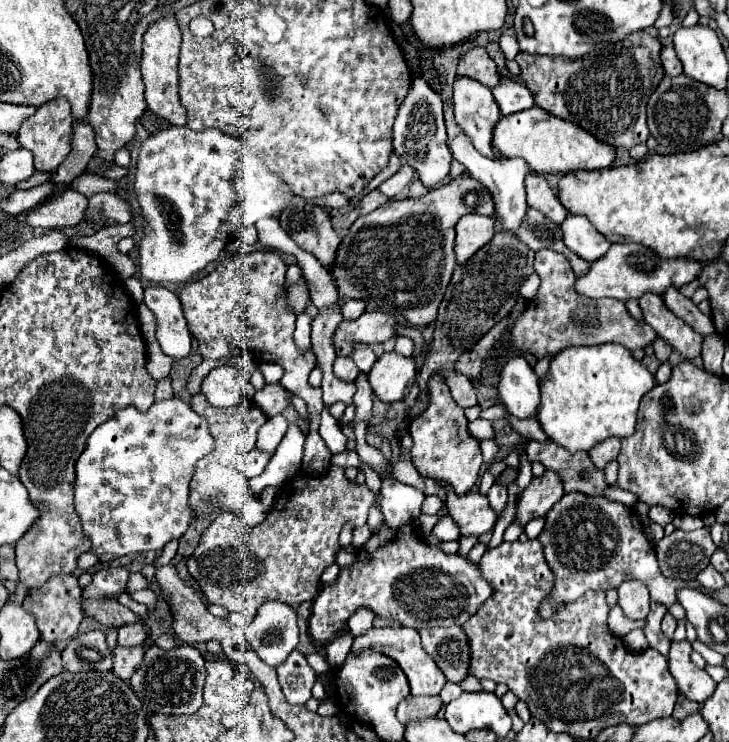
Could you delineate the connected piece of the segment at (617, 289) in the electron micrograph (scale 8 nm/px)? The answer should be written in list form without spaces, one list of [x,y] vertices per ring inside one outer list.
[[[625,242],[625,244],[613,244],[605,256],[601,256],[595,262],[589,262],[589,270],[577,278],[575,288],[583,296],[591,298],[617,298],[617,300],[629,300],[629,298],[641,298],[645,292],[655,292],[663,294],[669,286],[683,286],[691,280],[695,280],[701,272],[701,264],[695,260],[681,260],[681,258],[671,258],[665,260],[657,256],[651,248],[635,244],[635,242]]]

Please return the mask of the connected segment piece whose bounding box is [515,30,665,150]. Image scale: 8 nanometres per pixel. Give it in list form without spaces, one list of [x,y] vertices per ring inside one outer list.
[[[645,30],[631,32],[625,40],[613,44],[607,56],[589,54],[569,60],[563,56],[519,52],[515,62],[521,68],[519,78],[533,92],[535,106],[589,130],[589,134],[615,150],[629,150],[647,142],[647,100],[665,76],[661,68],[661,42],[657,36]]]

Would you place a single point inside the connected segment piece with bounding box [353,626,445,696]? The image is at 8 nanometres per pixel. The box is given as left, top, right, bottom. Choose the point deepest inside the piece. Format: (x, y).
(402, 644)

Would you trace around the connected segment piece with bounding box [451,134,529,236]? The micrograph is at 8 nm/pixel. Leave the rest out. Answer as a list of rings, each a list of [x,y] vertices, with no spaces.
[[[459,134],[451,142],[451,154],[465,166],[469,176],[479,180],[483,184],[483,188],[491,194],[501,232],[509,232],[509,234],[517,236],[517,230],[525,224],[525,216],[527,216],[527,208],[529,208],[529,204],[525,200],[525,176],[529,174],[525,160],[521,160],[521,158],[499,158],[499,160],[485,158],[473,148],[469,136],[465,136],[465,134]]]

